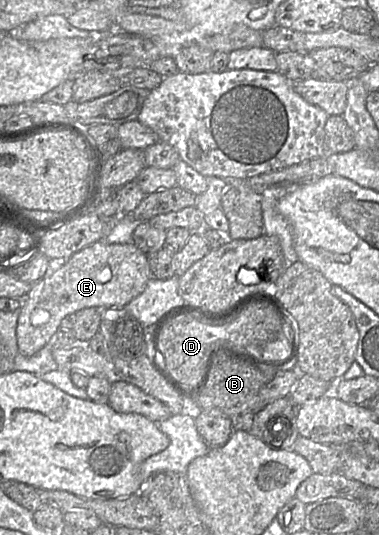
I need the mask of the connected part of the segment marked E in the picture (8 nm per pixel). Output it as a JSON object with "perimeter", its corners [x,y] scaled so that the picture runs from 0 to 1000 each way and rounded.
{"perimeter":[[[256,450],[193,475],[174,488],[137,488],[142,501],[111,523],[84,531],[79,546],[58,563],[55,585],[42,611],[47,658],[61,665],[87,665],[103,658],[156,617],[158,604],[182,587],[224,576],[327,576],[367,553],[401,518],[391,480],[351,454],[285,456]]]}

